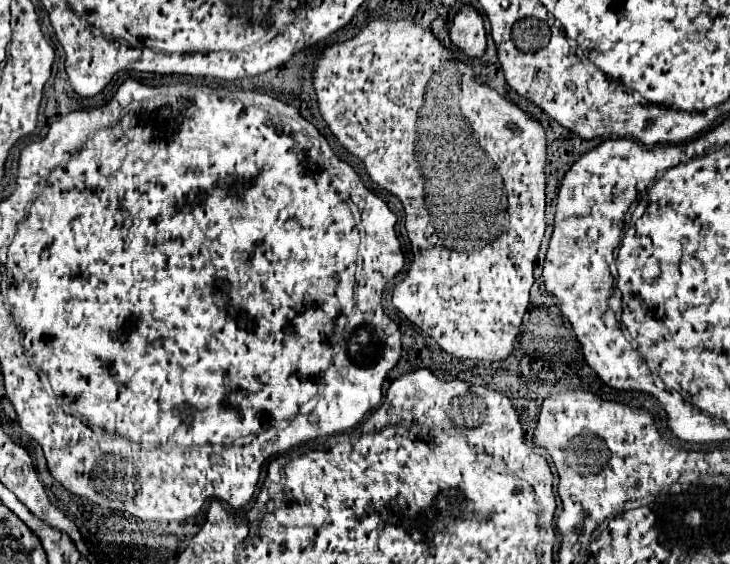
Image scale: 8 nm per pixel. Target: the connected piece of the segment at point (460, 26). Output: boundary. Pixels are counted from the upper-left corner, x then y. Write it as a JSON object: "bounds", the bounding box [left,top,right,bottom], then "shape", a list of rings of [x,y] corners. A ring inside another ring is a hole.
{"bounds":[451,6,487,58],"shape":[[[465,6],[457,12],[451,24],[451,42],[467,58],[483,58],[487,50],[487,38],[483,18],[473,6]]]}

